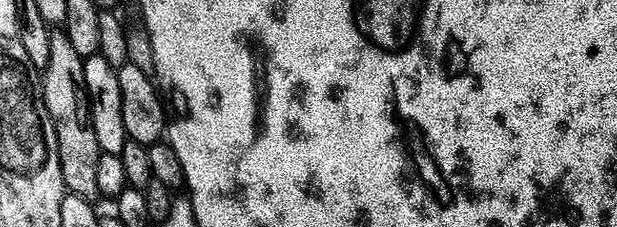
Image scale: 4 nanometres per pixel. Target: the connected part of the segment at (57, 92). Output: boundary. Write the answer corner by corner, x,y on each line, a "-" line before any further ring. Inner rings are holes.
60,30
51,33
49,46
49,64
42,70
42,87
44,89
46,110
56,127
58,162
62,166
64,187
71,195
81,196
87,200
95,201
100,196
100,187
98,186
98,158
100,157
101,151
98,146
98,138
94,138
94,126
88,118
88,91
86,90
84,57
78,54
78,50
74,50
74,46
70,46
68,37

